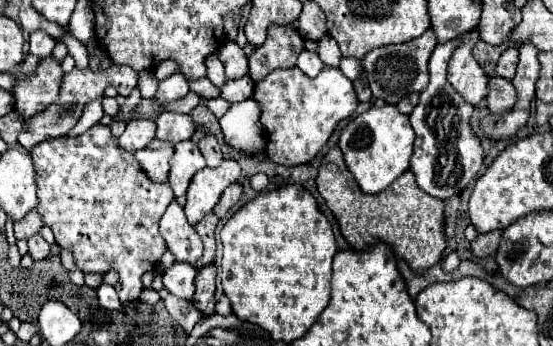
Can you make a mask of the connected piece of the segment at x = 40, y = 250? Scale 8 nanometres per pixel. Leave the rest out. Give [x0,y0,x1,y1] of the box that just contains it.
[28,233,50,259]

